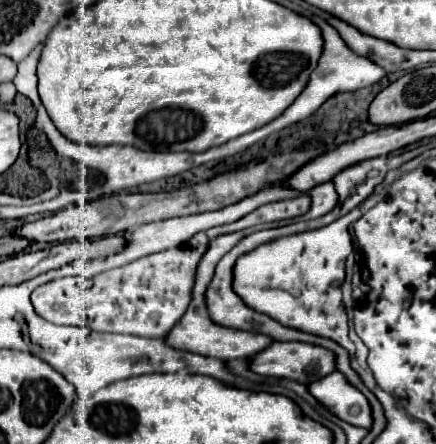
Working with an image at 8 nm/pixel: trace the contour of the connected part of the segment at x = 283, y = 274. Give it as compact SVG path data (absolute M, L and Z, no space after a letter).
M354 209L326 227L276 239L242 255L234 267L234 291L254 311L262 311L286 327L334 339L354 357L356 345L348 337L350 327L342 303L342 283L346 277L346 259L354 251L350 225L360 215L360 209Z

